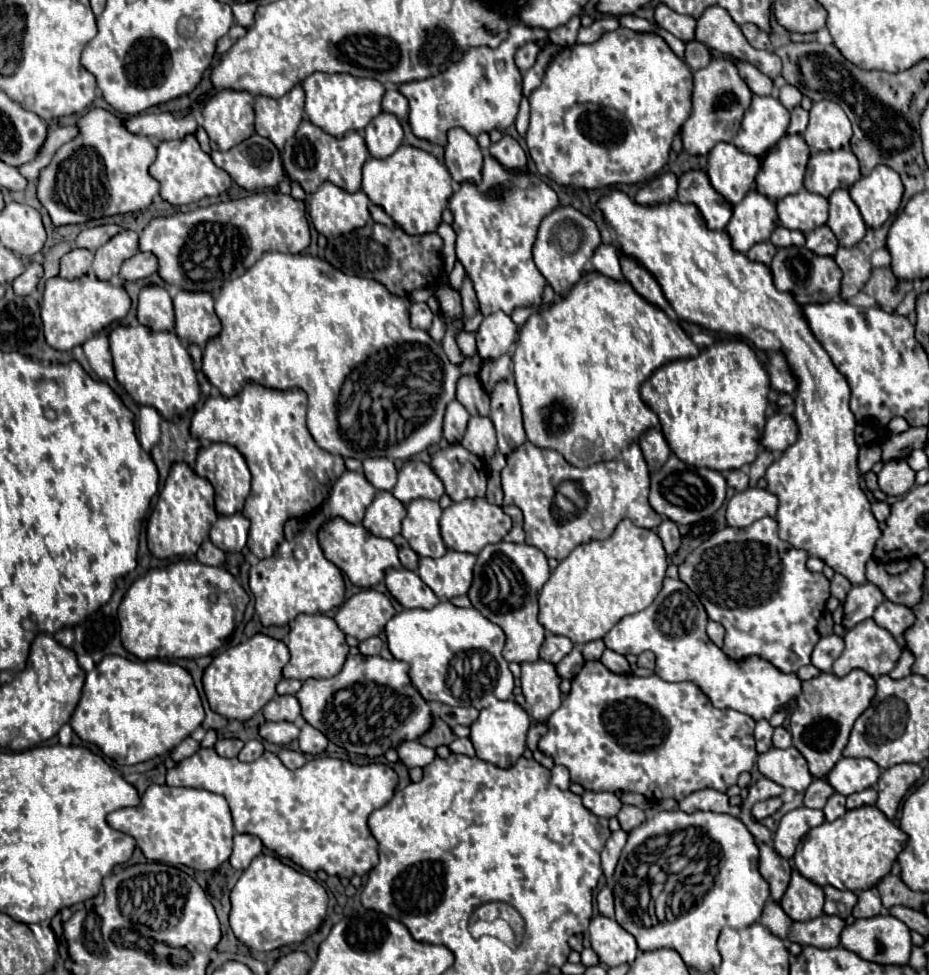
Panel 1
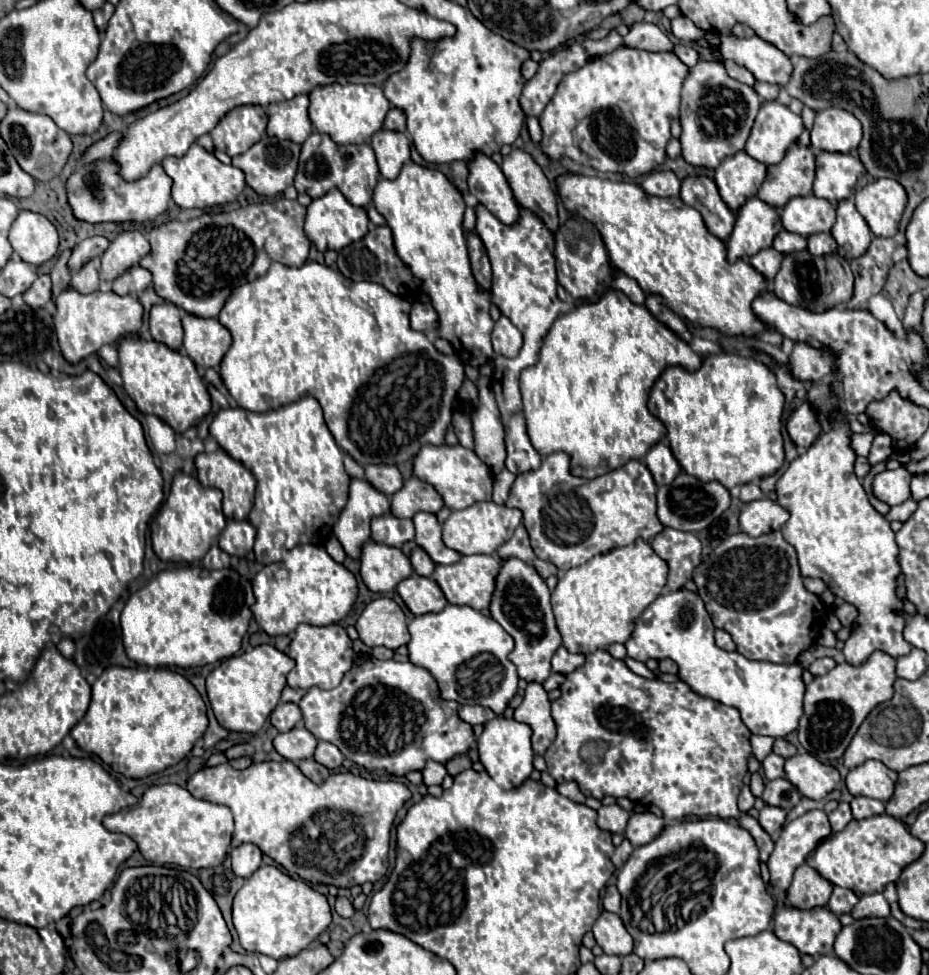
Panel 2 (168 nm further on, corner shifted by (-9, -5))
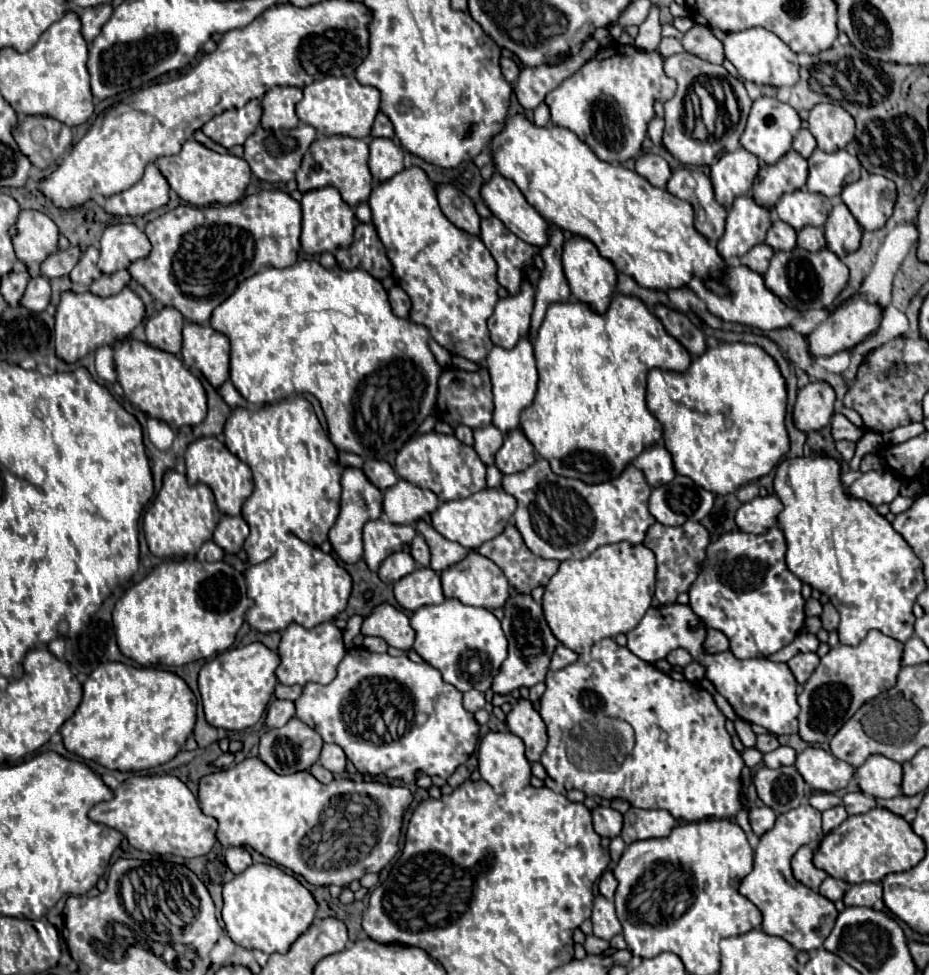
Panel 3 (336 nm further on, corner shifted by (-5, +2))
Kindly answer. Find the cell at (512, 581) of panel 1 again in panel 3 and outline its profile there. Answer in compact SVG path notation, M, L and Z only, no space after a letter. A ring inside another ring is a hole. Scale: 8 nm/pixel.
M511 593L509 601L503 607L503 613L505 613L505 617L503 617L501 625L503 625L505 637L509 641L509 655L501 663L499 673L493 677L493 683L491 683L491 691L497 693L497 695L509 695L515 689L533 687L533 685L545 681L545 675L549 671L551 655L553 655L553 651L559 643L555 639L555 635L551 633L547 621L543 619L541 605L535 603L531 599L531 595Z

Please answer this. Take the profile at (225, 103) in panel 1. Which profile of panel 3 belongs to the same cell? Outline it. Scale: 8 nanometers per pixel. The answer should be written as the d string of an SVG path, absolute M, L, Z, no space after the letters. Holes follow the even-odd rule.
M253 99L241 109L229 109L221 115L215 115L207 121L201 131L223 147L243 145L249 135L255 133L255 127L261 119L261 101Z

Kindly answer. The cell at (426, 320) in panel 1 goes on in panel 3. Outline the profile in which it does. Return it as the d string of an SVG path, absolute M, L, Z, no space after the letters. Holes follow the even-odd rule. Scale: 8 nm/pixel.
M393 285L393 287L387 291L387 295L389 295L389 305L391 305L393 313L395 313L397 317L407 317L407 315L409 315L409 309L411 309L411 301L407 299L407 293L405 293L401 287Z

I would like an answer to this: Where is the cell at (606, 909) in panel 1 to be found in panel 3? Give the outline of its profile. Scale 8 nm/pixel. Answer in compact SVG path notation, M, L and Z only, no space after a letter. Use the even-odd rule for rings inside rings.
M607 869L603 875L601 875L601 881L599 881L599 891L609 899L609 901L613 901L613 893L615 893L615 889L617 889L617 881L615 881L615 877L613 877L613 873Z

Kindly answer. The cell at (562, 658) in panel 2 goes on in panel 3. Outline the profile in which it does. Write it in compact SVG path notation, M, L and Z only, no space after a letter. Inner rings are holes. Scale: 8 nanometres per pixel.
M559 645L555 649L553 659L551 659L551 671L559 671L559 669L563 669L563 667L575 663L575 661L577 661L577 653L571 651L571 649L567 649L565 645Z

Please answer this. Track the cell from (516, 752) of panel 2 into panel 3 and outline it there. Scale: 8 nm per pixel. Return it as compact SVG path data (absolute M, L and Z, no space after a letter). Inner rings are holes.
M491 731L481 739L479 751L479 773L495 793L515 793L529 785L531 765L525 759L523 741L509 733Z

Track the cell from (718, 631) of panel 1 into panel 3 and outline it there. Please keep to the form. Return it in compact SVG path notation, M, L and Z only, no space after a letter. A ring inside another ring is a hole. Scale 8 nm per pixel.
M709 629L707 631L707 637L703 641L703 649L705 649L705 653L711 653L711 655L723 653L723 651L729 649L729 641L727 641L727 637L721 631Z

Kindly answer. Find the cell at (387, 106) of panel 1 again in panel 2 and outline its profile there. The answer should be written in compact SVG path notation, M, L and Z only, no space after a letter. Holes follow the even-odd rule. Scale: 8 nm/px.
M391 108L385 118L385 128L389 130L405 130L407 128L407 118L401 108Z

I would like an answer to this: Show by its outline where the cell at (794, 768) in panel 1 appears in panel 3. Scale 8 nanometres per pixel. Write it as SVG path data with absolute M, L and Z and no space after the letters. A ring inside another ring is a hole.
M807 747L801 751L797 755L795 767L813 789L829 793L845 789L855 777L855 767L835 759L831 753L817 747Z

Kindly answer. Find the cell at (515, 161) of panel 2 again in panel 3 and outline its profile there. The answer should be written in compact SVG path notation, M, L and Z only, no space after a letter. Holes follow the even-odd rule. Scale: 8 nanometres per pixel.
M551 225L549 229L549 245L541 249L541 257L545 261L545 269L537 279L537 293L535 293L535 309L531 315L531 329L529 341L535 341L537 331L543 323L545 311L551 303L565 303L569 299L569 283L565 279L561 267L561 253L563 253L563 231Z

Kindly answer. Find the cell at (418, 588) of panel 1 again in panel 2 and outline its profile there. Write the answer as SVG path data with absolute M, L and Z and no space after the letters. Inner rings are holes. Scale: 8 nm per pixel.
M411 574L403 582L399 582L397 592L413 614L441 612L449 604L437 582L419 574Z

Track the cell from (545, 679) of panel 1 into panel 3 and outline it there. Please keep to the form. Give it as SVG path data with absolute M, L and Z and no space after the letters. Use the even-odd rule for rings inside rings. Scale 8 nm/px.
M519 699L513 705L513 711L507 715L507 725L513 735L517 735L525 745L525 757L529 763L539 761L547 745L547 729L541 715L533 709L531 701Z

